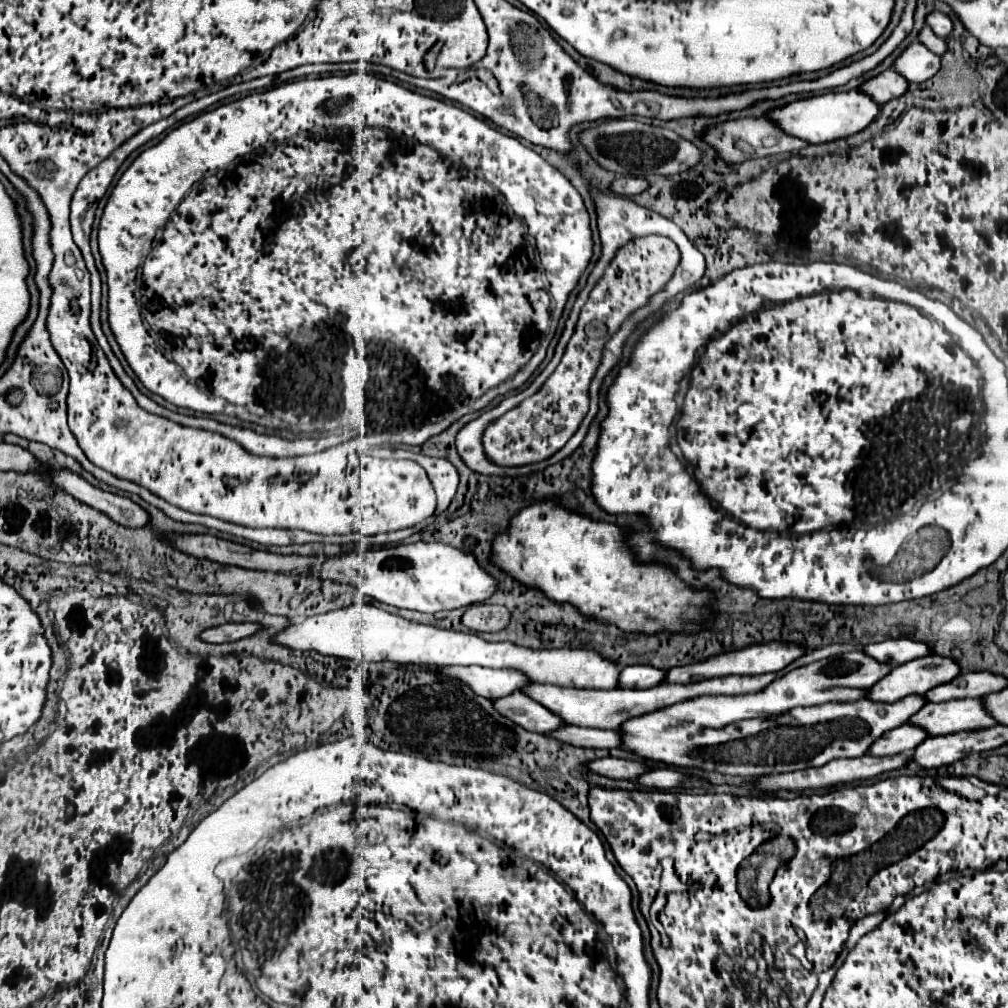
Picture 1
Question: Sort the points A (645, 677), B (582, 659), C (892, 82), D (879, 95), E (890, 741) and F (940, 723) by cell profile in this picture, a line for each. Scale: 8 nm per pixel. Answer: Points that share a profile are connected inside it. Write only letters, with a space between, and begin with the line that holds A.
A
B
C D
E
F

